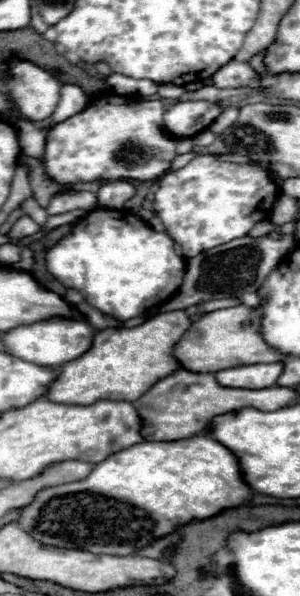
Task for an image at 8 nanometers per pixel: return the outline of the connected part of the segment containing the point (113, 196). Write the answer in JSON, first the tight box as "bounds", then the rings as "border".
{"bounds":[98,182,134,210],"border":[[[106,182],[100,186],[98,194],[98,206],[100,208],[114,208],[120,210],[126,200],[134,196],[134,186],[128,182]]]}

